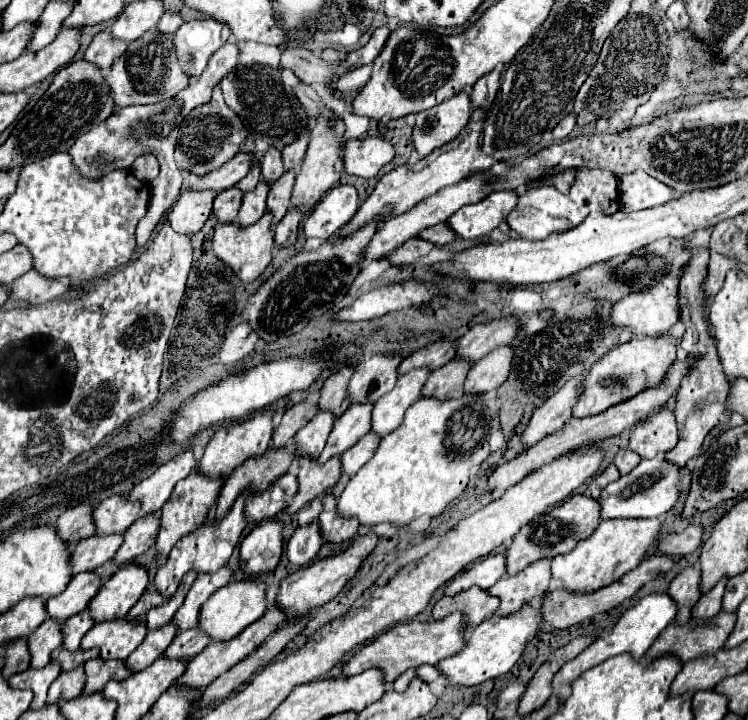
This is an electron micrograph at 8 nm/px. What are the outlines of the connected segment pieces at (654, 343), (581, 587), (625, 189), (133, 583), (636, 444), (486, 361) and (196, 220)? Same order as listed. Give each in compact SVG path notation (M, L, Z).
M659 336L659 338L633 338L621 346L609 350L601 360L597 360L591 370L585 374L581 384L581 394L577 404L573 406L573 418L585 418L607 410L609 406L629 400L637 392L657 386L667 368L675 362L677 340L673 336Z
M637 518L637 520L601 520L597 530L577 544L577 548L569 554L561 554L553 558L551 572L553 578L561 580L567 590L573 592L591 592L619 580L625 572L633 570L647 550L655 544L661 534L661 520L653 518Z
M631 172L619 178L619 200L623 212L645 210L672 199L671 189L645 172Z
M137 564L119 568L95 594L87 610L95 622L121 620L135 606L147 586L147 572Z
M663 406L645 422L637 424L637 428L631 432L629 448L641 458L655 458L657 454L669 452L673 446L677 446L677 438L679 432L675 414L671 408Z
M501 346L489 352L479 362L475 362L465 378L465 394L479 396L501 386L509 376L511 358L513 358L511 346Z
M185 190L181 198L173 204L167 220L171 222L173 230L181 234L195 234L201 230L201 226L207 222L213 206L215 192L193 192Z

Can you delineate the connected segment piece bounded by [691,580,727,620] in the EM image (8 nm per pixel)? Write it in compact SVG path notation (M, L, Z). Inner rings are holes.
M721 580L713 590L709 590L699 598L699 602L693 606L693 612L691 612L695 620L711 620L721 612L721 596L725 590L725 582L727 580Z

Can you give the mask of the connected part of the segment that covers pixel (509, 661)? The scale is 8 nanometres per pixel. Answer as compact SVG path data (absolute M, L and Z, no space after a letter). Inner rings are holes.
M531 602L523 604L521 610L509 614L509 616L493 616L493 618L485 620L483 624L469 628L465 632L465 640L467 640L465 650L451 658L441 660L439 668L453 684L463 684L463 686L475 686L485 680L503 676L523 656L525 646L541 632L541 624L543 624L541 606L533 606Z

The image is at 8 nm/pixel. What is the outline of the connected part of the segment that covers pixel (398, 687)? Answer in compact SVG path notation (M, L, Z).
M412 668L401 674L394 682L393 688L397 692L403 692L407 689L410 682L416 676L416 669Z

